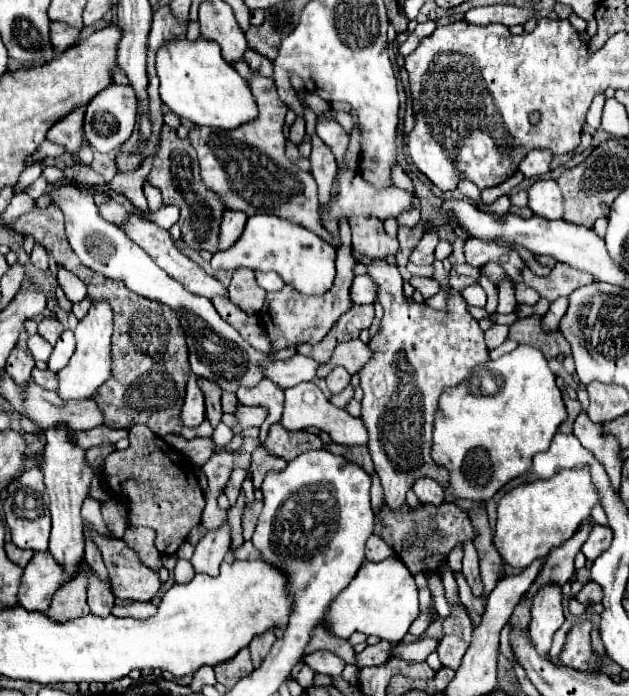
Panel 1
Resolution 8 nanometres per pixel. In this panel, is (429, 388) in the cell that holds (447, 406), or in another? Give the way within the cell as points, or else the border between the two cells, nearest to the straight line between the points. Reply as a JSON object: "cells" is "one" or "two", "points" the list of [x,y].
{"cells":"two","points":[[433,459],[431,456],[433,424],[440,395],[444,389],[462,384],[462,381],[465,381],[467,376],[477,366],[482,364]]}

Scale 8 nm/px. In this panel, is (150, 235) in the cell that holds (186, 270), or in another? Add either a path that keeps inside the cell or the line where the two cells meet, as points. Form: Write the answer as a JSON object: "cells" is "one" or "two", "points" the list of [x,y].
{"cells":"one","points":[[178,270]]}

